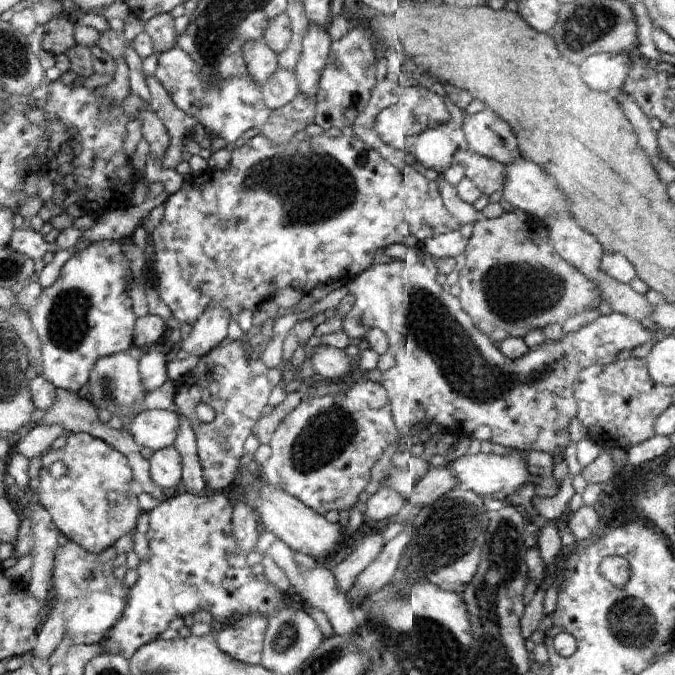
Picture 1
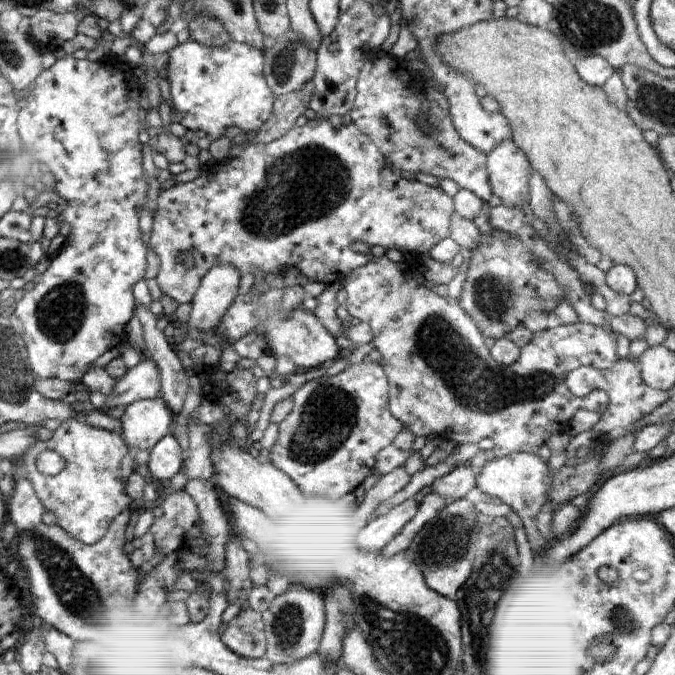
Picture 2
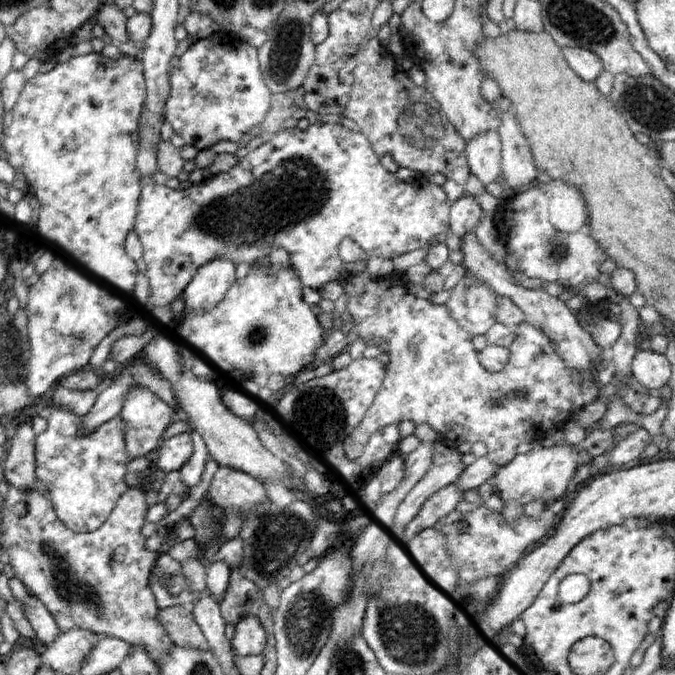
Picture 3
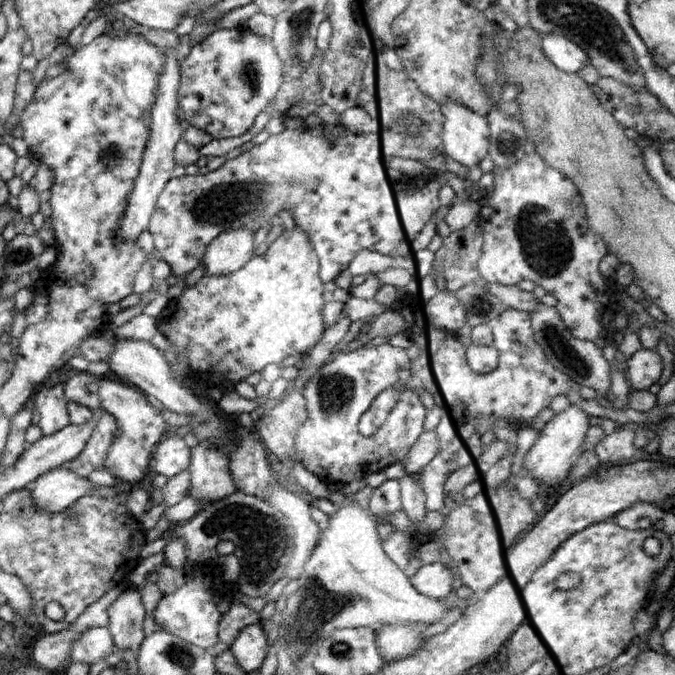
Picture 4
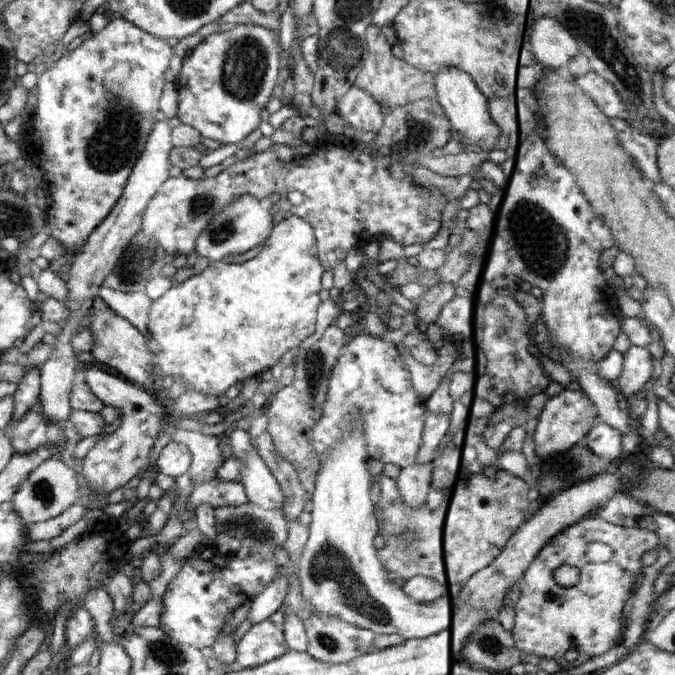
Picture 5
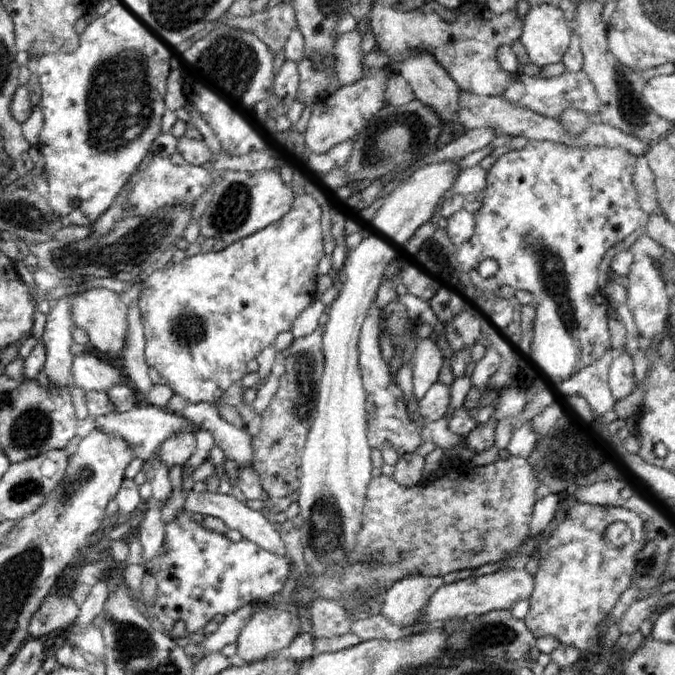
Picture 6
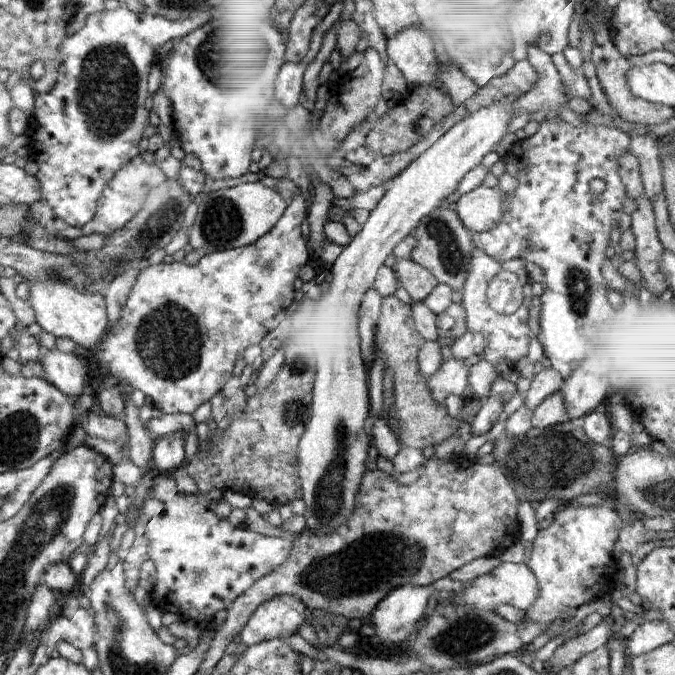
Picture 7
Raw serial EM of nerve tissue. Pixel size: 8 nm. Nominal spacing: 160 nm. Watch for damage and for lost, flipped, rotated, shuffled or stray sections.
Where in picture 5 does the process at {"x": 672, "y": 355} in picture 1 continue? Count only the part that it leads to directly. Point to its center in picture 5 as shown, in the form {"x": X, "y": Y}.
{"x": 637, "y": 365}

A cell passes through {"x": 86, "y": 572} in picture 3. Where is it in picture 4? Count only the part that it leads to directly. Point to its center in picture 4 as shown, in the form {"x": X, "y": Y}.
{"x": 74, "y": 557}

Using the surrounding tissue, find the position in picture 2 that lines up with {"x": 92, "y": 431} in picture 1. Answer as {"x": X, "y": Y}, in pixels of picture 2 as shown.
{"x": 92, "y": 424}

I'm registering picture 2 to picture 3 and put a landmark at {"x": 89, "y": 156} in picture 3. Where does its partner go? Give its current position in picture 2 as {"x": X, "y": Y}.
{"x": 99, "y": 145}

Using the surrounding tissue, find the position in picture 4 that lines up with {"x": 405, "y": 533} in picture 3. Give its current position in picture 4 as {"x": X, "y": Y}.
{"x": 425, "y": 520}

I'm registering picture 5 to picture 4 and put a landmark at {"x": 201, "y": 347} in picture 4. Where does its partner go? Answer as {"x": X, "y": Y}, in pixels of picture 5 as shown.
{"x": 203, "y": 348}

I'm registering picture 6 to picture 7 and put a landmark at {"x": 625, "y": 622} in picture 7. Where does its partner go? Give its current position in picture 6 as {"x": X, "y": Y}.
{"x": 630, "y": 618}

